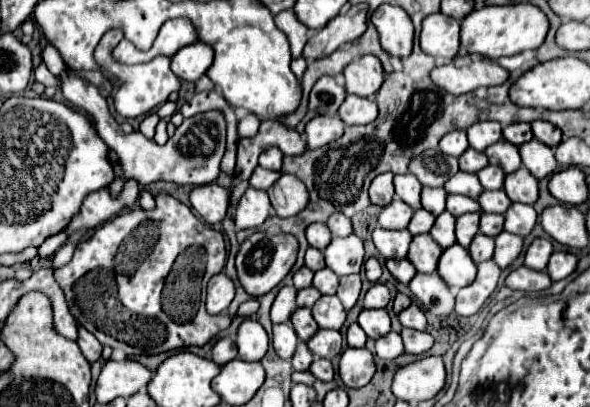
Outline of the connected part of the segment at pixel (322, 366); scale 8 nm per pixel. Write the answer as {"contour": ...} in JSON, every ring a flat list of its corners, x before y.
{"contour":[[315,359,313,363,311,363,311,369,309,369,317,379,321,379,321,381,331,381,333,379,333,375,335,375,335,371,333,371,333,365,331,365,331,361,327,361,327,359]]}

